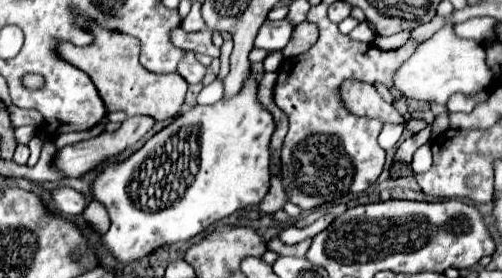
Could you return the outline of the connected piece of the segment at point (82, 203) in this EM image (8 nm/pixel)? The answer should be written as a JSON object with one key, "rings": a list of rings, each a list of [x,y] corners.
{"rings":[[[57,187],[53,189],[53,201],[51,201],[51,209],[55,213],[61,213],[65,217],[69,215],[77,215],[83,213],[83,209],[87,207],[87,199],[83,193],[69,189],[69,187]]]}

